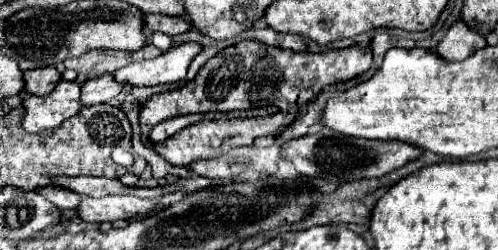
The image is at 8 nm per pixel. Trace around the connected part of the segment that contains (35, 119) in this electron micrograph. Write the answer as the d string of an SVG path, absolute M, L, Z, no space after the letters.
M61 81L51 95L37 97L29 95L23 99L23 117L21 127L27 133L43 133L49 129L61 127L61 123L73 117L79 105L79 83L75 81Z

